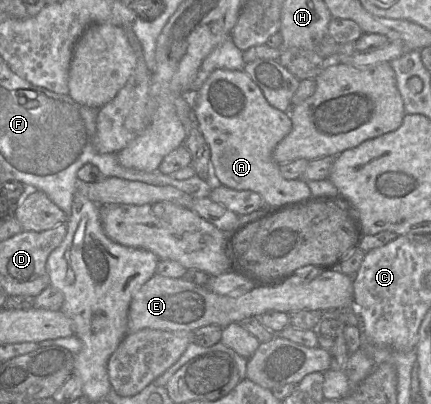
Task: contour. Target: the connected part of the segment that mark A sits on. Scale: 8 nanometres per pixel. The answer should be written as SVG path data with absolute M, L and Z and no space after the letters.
M214 70L194 94L192 110L209 145L214 175L222 186L256 192L265 206L315 199L303 179L285 179L272 156L277 144L292 130L289 112L272 107L244 70Z

